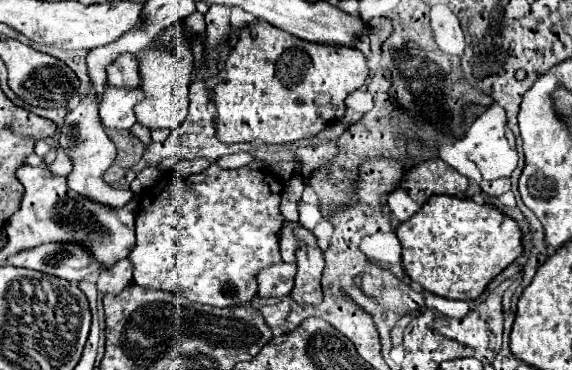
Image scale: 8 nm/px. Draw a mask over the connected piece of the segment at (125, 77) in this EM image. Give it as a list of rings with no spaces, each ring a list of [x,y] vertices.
[[[122,54],[112,66],[108,66],[108,84],[116,88],[140,88],[136,54]]]

